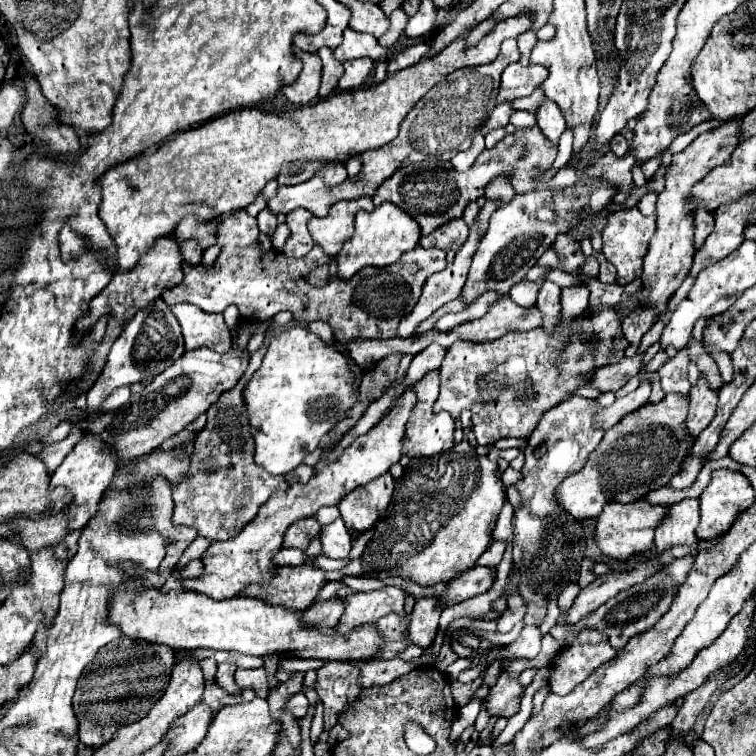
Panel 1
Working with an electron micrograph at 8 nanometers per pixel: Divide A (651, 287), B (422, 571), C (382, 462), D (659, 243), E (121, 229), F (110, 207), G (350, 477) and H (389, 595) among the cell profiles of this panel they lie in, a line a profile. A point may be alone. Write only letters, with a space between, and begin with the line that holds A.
A D
B
C G
E F
H

